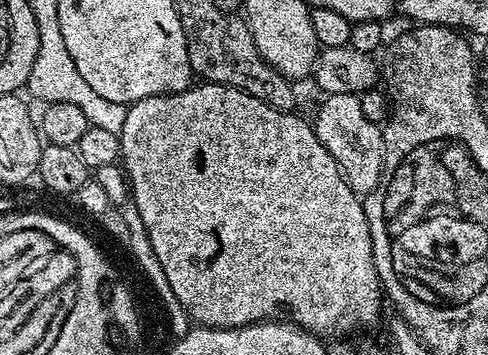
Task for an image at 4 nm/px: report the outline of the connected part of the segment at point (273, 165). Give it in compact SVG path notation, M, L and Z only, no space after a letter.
M207 82L189 86L185 92L142 98L136 104L128 105L126 123L122 126L119 138L120 160L128 177L130 200L142 218L142 226L146 226L154 258L158 258L158 266L162 266L162 274L166 274L166 282L170 282L174 298L182 302L189 317L197 325L206 328L241 328L262 320L287 318L314 336L344 338L349 335L347 332L355 328L372 328L380 320L382 285L376 272L364 201L347 184L338 162L319 141L315 127L296 115L295 111L279 112L277 108L237 88Z

